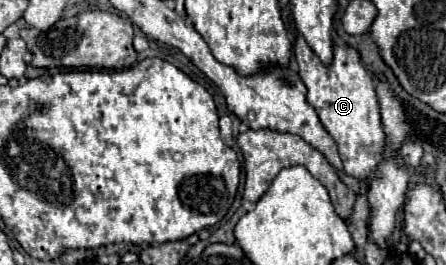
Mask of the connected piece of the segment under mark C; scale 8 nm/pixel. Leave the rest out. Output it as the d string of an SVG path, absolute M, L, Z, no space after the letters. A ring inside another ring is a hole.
M301 34L295 38L295 60L299 76L307 86L307 102L315 108L321 124L337 142L343 168L355 178L369 178L373 168L383 160L385 134L379 116L379 102L373 88L373 78L361 64L359 52L349 44L333 46L331 64L323 64L307 46Z

